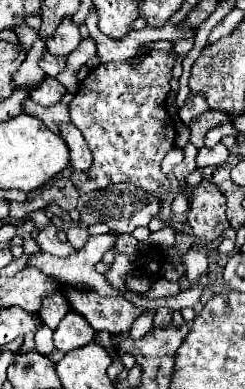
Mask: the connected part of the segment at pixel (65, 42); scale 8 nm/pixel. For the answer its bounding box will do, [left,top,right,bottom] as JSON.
[45,19,81,55]

